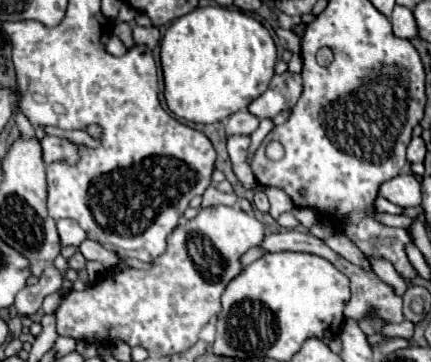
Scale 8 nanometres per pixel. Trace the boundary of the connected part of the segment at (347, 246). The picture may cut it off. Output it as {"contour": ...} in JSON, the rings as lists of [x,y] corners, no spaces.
{"contour":[[[337,232],[337,234],[329,236],[329,238],[325,238],[323,242],[325,242],[331,250],[335,250],[339,256],[343,256],[345,260],[349,260],[351,264],[355,264],[355,266],[359,266],[359,268],[363,268],[363,270],[371,270],[371,264],[369,264],[369,260],[365,258],[365,254],[363,254],[345,234]]]}

